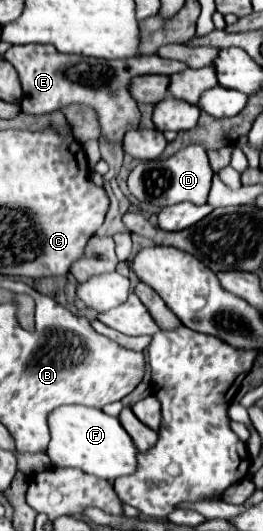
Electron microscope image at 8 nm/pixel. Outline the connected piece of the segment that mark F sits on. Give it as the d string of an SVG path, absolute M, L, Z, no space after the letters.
M63 405L49 415L51 443L47 449L49 459L57 467L75 467L99 479L113 483L117 477L133 475L137 471L137 447L117 417L101 409L83 405Z

